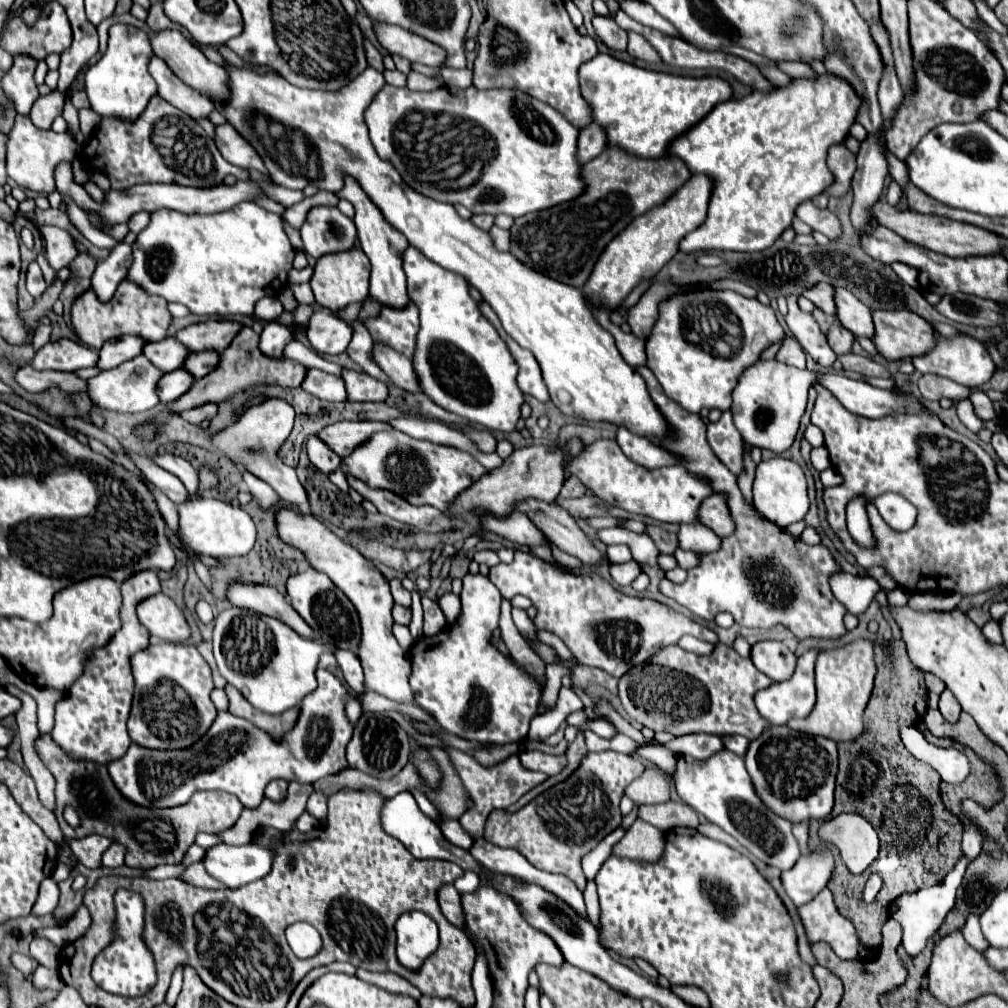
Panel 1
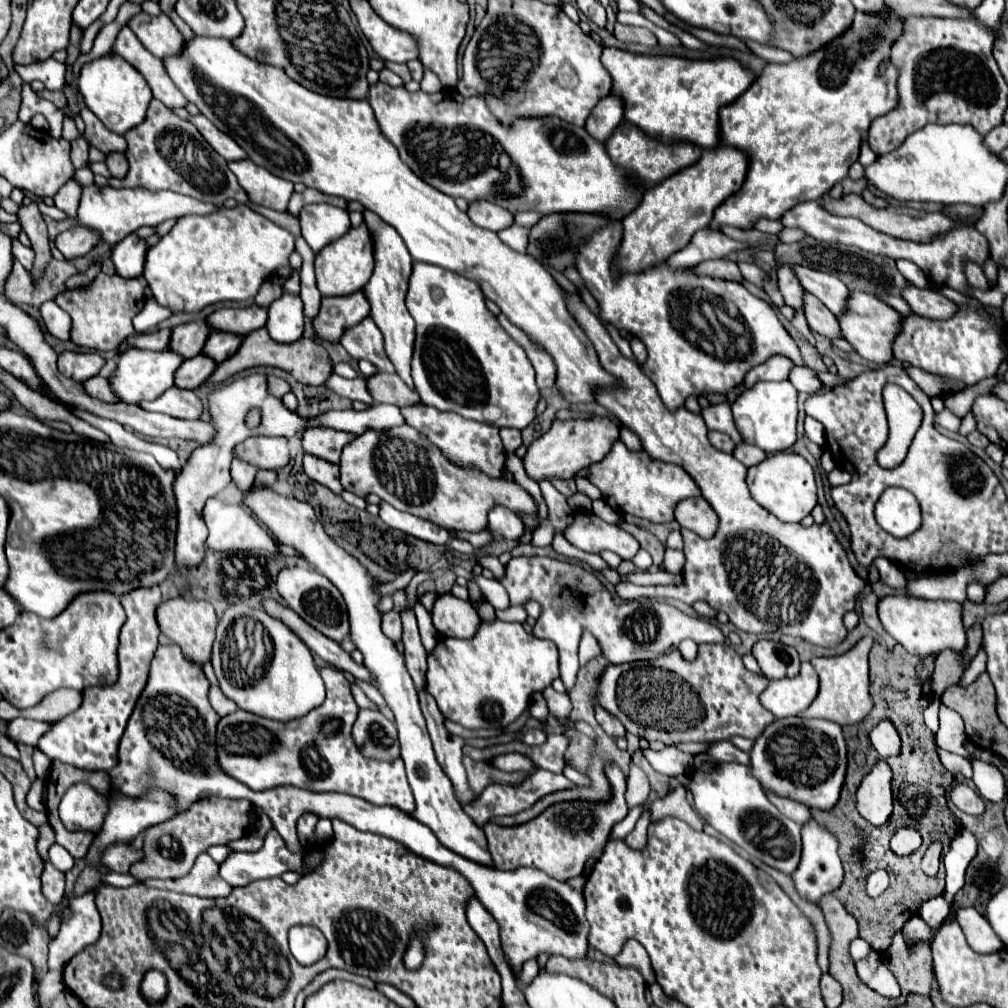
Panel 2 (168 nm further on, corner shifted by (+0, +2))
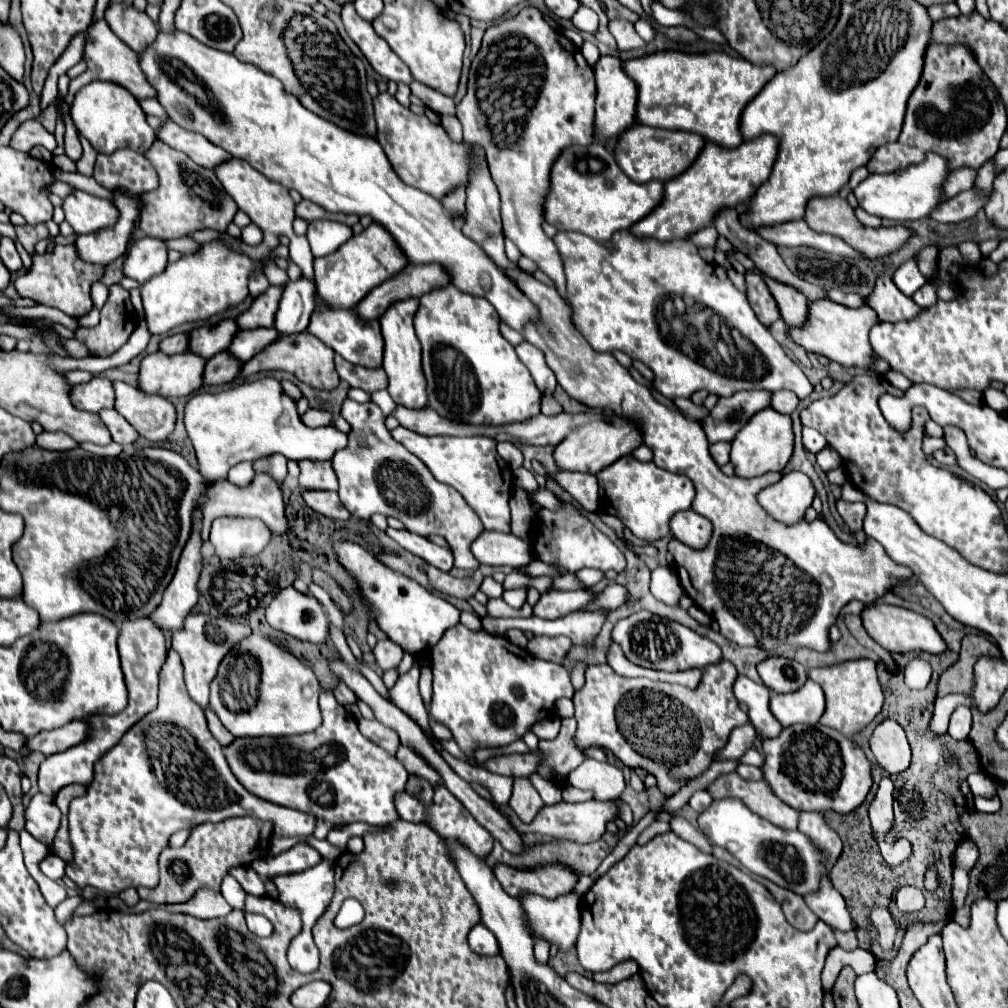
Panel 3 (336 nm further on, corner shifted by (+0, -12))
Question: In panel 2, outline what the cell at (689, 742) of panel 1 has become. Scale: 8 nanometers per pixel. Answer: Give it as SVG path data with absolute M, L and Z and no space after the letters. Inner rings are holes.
M720 740L714 744L710 742L704 754L708 754L714 762L742 762L742 764L750 762L750 756L746 752L738 750L732 742L726 742L726 740Z

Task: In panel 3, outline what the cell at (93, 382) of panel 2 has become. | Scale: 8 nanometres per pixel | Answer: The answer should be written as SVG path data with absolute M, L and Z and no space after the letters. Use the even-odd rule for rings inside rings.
M116 410L100 412L100 418L106 424L106 428L110 430L114 442L118 442L118 444L124 446L124 444L134 444L138 440L138 432Z

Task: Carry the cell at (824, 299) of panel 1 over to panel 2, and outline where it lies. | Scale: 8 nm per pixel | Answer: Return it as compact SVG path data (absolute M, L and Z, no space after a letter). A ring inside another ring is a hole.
M788 266L778 268L778 288L788 306L798 308L798 310L804 308L804 288L792 268L788 268Z

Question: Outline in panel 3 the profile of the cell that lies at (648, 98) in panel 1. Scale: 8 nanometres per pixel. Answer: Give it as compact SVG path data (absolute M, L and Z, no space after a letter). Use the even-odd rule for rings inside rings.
M662 50L624 62L630 78L638 84L636 120L646 126L666 130L686 130L704 136L708 142L736 148L744 142L740 116L746 104L776 74L776 68L758 66L726 52L686 54L680 50Z

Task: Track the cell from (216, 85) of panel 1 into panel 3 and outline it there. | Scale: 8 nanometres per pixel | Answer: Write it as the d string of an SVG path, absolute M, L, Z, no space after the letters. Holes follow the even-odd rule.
M108 2L104 20L108 22L110 30L134 52L140 52L140 48L154 42L156 36L154 22L146 16L146 12L136 10L132 4Z

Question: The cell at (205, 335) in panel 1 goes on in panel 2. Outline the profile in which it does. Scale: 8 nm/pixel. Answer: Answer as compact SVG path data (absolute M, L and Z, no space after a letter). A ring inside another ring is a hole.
M258 306L250 308L222 308L206 318L206 324L216 332L232 332L246 336L250 330L258 330L266 324L266 310Z

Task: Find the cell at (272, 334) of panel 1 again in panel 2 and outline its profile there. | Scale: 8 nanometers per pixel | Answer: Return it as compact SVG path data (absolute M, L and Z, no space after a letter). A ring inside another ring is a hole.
M282 294L282 298L272 302L268 308L266 330L270 338L280 344L292 344L300 340L304 330L304 314L302 314L300 296Z

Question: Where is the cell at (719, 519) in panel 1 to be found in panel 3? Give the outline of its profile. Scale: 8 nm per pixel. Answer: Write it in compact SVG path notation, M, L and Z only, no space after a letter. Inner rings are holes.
M686 510L672 516L670 532L676 540L690 548L704 548L710 540L712 528L704 516L698 516L694 510Z

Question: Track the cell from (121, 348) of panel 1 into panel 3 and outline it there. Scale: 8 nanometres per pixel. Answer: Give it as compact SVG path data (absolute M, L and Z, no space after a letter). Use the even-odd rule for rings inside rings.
M172 334L168 338L162 340L160 344L160 350L166 352L166 354L178 354L178 352L186 352L188 350L188 340L190 336L188 334Z

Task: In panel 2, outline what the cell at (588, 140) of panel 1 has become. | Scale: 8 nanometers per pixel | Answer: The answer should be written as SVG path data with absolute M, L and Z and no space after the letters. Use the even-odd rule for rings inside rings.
M610 94L610 96L602 98L594 106L594 110L590 112L584 128L598 142L606 142L608 136L614 132L614 128L620 124L622 114L624 114L624 110L622 110L620 98L616 98L616 96Z

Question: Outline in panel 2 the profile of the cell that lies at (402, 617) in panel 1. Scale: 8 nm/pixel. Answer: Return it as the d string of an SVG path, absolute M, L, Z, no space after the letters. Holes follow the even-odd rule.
M390 610L382 616L382 630L388 634L388 638L392 638L394 642L398 642L402 638L402 622L400 622L400 614Z

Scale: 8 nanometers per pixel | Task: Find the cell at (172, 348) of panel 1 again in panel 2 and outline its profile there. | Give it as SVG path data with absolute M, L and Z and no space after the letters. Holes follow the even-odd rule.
M204 320L198 322L188 322L180 324L172 330L172 338L168 344L168 350L186 358L194 358L202 352L202 346L210 334L210 328L206 326Z

